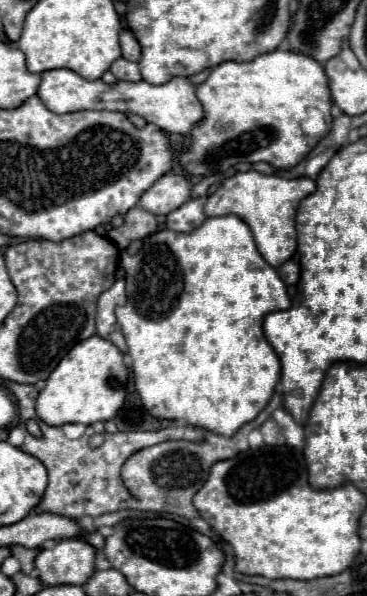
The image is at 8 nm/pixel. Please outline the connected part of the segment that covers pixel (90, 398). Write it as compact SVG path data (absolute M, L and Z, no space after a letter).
M93 335L77 343L47 377L45 389L37 397L37 417L53 427L65 423L93 425L97 421L109 421L125 403L127 379L129 369L123 363L123 353L111 341Z

